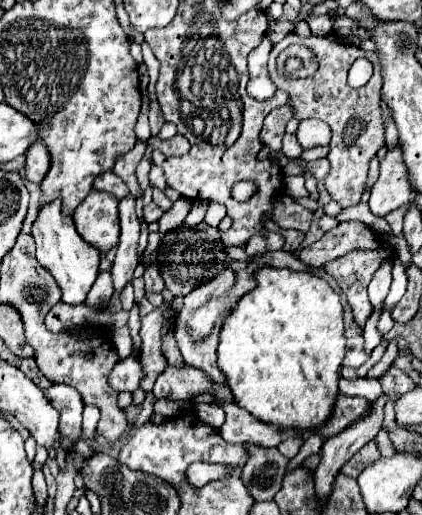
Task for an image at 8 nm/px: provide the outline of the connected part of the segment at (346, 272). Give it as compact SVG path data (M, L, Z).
M382 244L380 250L354 250L344 258L338 258L336 262L328 262L326 266L326 274L332 276L338 282L340 290L346 294L354 322L360 326L360 330L364 330L364 316L372 312L366 292L368 282L386 258L388 244Z

